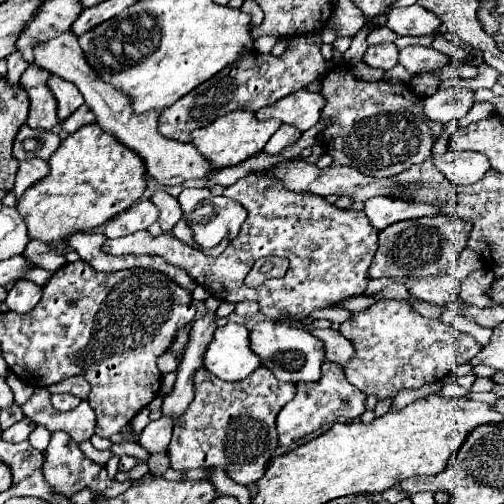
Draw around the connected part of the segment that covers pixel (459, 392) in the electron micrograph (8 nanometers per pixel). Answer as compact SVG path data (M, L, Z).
M457 382L445 384L441 388L441 390L437 392L438 395L450 398L464 397L469 395L470 393L471 393L470 390L466 390L465 388L461 387Z

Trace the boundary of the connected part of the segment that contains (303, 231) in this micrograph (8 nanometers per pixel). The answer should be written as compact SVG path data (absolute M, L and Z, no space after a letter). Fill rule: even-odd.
M254 173L226 187L224 195L238 201L248 215L240 233L218 257L208 257L200 249L184 245L174 235L162 233L160 237L150 237L148 231L108 239L102 251L108 255L162 255L166 261L180 265L198 285L204 285L220 301L256 301L260 311L272 321L278 321L282 313L304 319L314 309L332 307L340 299L366 291L366 273L378 247L378 231L362 211L338 209L318 195L290 193L280 181L274 181L274 177L254 177ZM268 255L280 255L290 261L286 275L268 279L260 287L246 287L244 277L254 261Z

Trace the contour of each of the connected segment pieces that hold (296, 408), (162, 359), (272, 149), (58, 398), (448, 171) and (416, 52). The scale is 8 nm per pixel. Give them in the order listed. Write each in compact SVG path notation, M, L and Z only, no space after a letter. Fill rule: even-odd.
M324 361L322 363L322 377L316 383L298 383L298 393L294 401L286 403L282 413L278 413L278 437L282 447L290 447L298 443L300 439L312 435L326 423L334 423L338 415L344 415L348 419L360 417L366 411L366 395L358 393L354 385L350 385L344 377L344 369L336 363Z
M169 351L161 355L157 360L158 369L162 374L174 372L178 367L178 360Z
M282 125L282 127L270 137L270 141L266 143L264 153L268 153L268 155L278 155L288 143L298 141L300 135L302 135L300 129L296 129L294 125Z
M52 395L52 405L58 411L72 411L80 405L80 399L74 395Z
M448 151L444 155L432 155L434 165L458 187L480 181L492 167L490 161L476 151Z
M404 47L400 51L400 65L412 75L428 73L428 71L436 71L438 57L440 57L440 69L442 69L448 63L448 55L436 53L432 47Z

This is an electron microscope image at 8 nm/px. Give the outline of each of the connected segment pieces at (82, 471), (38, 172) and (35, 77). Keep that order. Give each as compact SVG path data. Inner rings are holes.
M54 431L52 437L50 437L50 445L46 449L46 463L44 463L44 477L46 481L52 485L52 489L56 493L62 493L64 497L72 497L78 489L84 489L84 487L90 487L94 493L98 495L104 495L104 497L118 497L122 495L126 489L132 487L132 481L124 481L124 483L118 483L114 479L108 477L106 473L106 467L90 461L84 453L82 453L82 463L76 465L76 459L80 457L80 447L70 441L70 435L64 433L64 431ZM50 465L50 467L48 467Z
M38 159L22 161L20 169L18 169L18 175L16 175L16 185L12 189L16 199L20 199L26 189L30 189L38 181L42 181L48 173L50 173L50 167L48 167L46 161L38 161Z
M30 63L24 71L20 83L28 91L30 97L30 113L28 113L28 125L40 127L40 129L52 129L58 123L56 117L56 97L48 87L48 79L52 77L50 71L42 69L36 63Z

